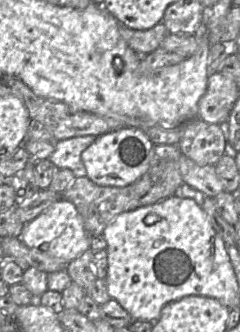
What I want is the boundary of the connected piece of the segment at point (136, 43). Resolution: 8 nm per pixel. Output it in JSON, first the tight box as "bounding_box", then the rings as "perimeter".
{"bounding_box":[119,22,169,56],"perimeter":[[[119,22],[119,32],[127,45],[140,56],[157,50],[169,34],[162,22],[148,30],[133,30]]]}

